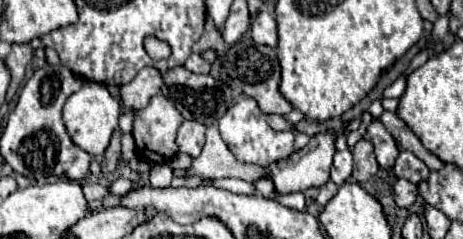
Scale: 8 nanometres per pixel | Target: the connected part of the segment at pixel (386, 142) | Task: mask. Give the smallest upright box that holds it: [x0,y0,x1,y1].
[363,119,399,167]

